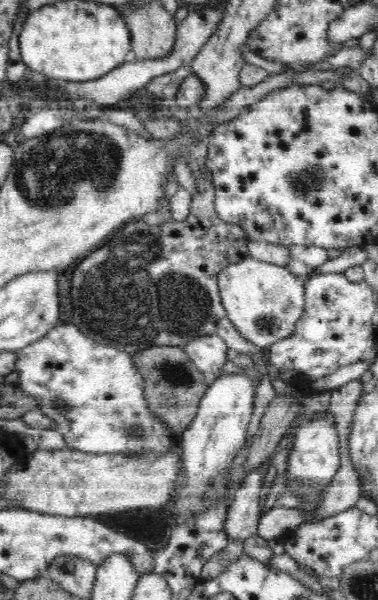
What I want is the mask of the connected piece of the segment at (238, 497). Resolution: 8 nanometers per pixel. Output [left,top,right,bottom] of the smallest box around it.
[223,465,264,541]

